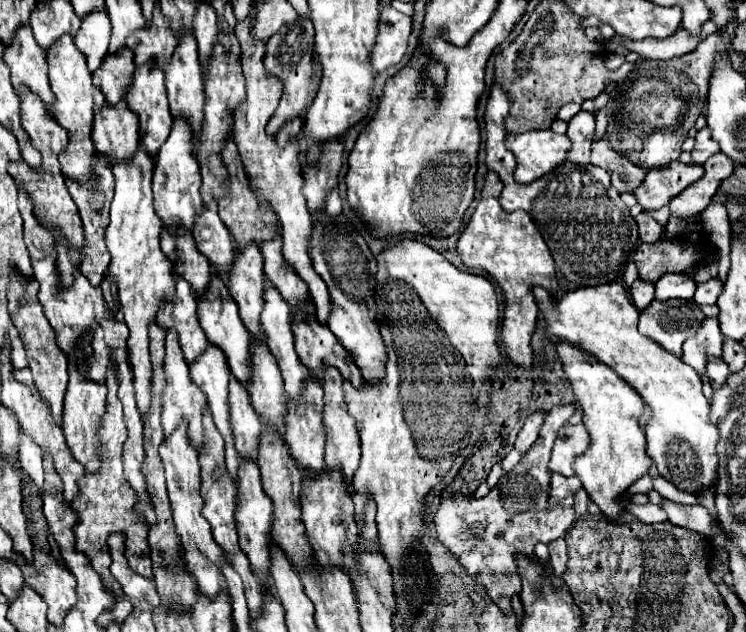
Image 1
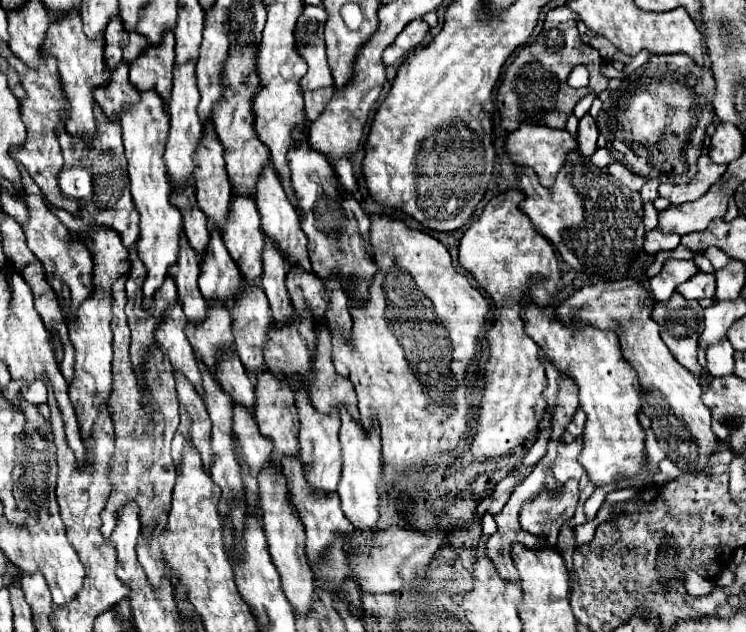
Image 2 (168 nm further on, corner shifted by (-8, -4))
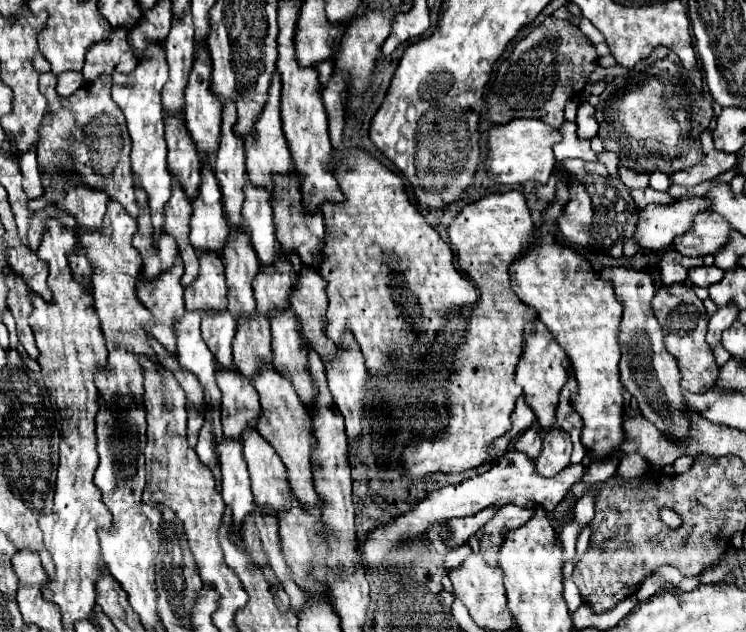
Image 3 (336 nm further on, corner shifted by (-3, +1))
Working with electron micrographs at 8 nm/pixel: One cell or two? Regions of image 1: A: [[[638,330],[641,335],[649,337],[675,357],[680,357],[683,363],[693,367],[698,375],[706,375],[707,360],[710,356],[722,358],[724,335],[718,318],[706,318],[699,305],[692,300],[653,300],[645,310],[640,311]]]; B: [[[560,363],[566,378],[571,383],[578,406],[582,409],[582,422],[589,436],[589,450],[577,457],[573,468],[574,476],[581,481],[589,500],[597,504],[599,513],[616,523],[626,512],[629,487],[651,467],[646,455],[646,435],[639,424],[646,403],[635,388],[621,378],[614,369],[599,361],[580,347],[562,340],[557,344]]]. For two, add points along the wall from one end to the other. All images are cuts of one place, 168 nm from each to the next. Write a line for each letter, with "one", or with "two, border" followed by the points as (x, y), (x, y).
A: two, border (705, 317), (696, 332), (681, 346), (680, 357)
B: one

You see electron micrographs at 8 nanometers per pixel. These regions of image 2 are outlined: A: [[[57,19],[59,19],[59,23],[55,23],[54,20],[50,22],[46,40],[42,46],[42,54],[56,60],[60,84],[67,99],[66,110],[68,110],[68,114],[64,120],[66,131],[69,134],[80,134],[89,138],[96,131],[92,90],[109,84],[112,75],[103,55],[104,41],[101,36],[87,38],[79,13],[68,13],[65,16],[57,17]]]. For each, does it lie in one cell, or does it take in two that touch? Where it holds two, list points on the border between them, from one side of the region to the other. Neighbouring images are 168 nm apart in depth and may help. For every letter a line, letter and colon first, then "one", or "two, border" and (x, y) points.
A: one

